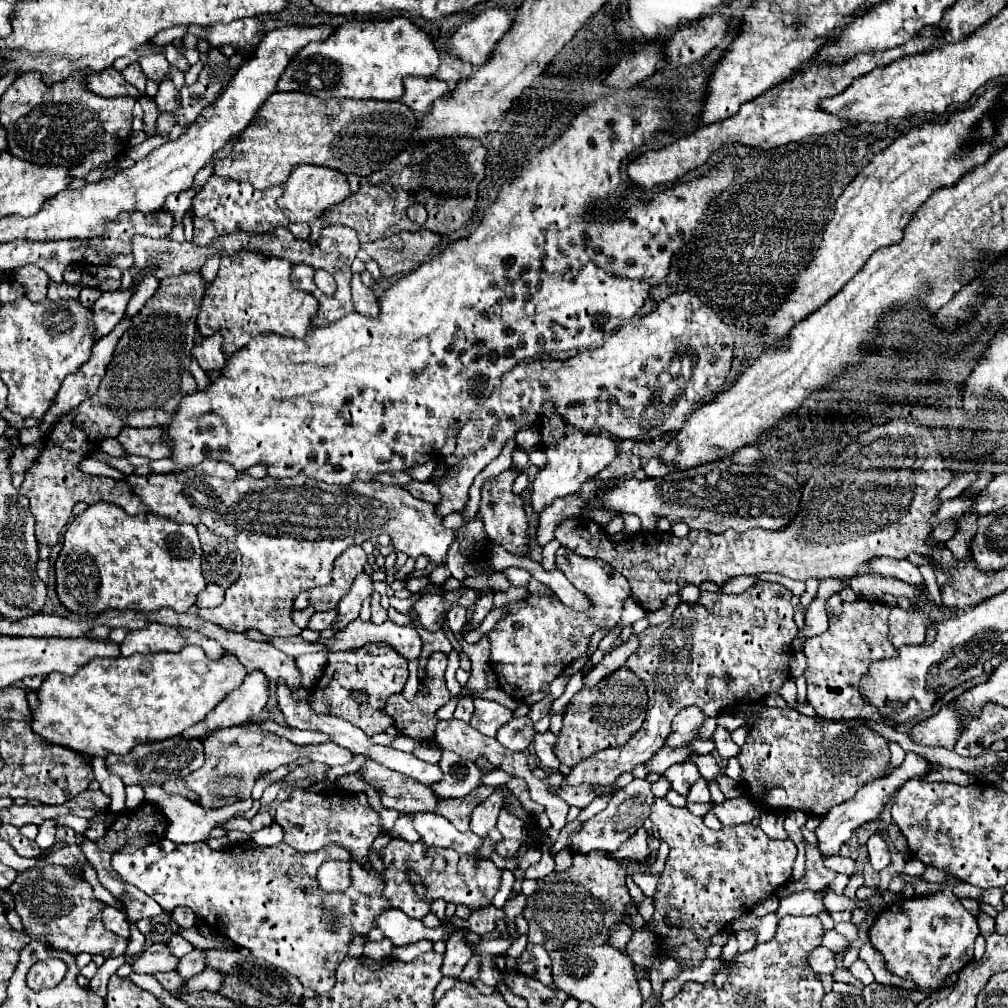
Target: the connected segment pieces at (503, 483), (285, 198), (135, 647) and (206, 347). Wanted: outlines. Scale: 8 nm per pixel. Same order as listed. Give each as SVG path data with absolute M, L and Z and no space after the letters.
M511 466L505 472L501 472L497 478L487 478L483 482L483 488L481 488L481 506L479 506L477 518L485 526L485 534L487 534L487 542L489 544L497 542L505 550L509 550L511 554L527 556L529 554L529 550L527 550L527 542L529 542L529 536L527 536L529 518L525 514L525 500L521 496L513 494L513 490L511 490L513 480L517 476L519 476L519 470Z
M295 166L283 186L283 196L277 200L279 208L291 222L311 222L327 208L343 202L351 194L347 176L323 166Z
M147 624L141 630L133 630L127 634L121 644L121 656L139 654L155 654L155 652L179 652L185 646L185 640L177 628L163 624Z
M219 334L199 340L191 354L195 356L195 360L199 362L199 366L203 370L221 370L227 360L221 350L221 336Z

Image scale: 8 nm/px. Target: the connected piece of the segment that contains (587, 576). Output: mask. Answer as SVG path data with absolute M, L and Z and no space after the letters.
M559 550L557 568L591 600L591 610L577 612L567 608L555 594L527 594L519 602L505 604L503 608L507 614L503 614L489 632L491 670L497 676L499 688L515 700L525 700L533 692L543 690L545 684L553 682L571 662L587 656L591 636L597 630L611 632L621 618L625 598L631 594L627 578L613 570L607 562L583 560L567 550Z

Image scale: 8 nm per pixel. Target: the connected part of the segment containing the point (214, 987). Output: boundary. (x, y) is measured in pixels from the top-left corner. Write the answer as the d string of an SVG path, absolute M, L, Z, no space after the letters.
M205 968L201 974L189 978L187 986L181 992L197 992L197 990L221 992L221 988L223 988L223 974L213 968Z

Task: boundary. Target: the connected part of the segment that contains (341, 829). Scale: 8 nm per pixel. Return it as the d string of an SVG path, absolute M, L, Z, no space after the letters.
M295 790L287 800L277 806L275 822L283 828L283 842L297 852L317 852L323 846L337 844L345 848L357 864L367 862L373 840L383 834L379 814L369 804L359 804L355 796L345 792L313 794Z

